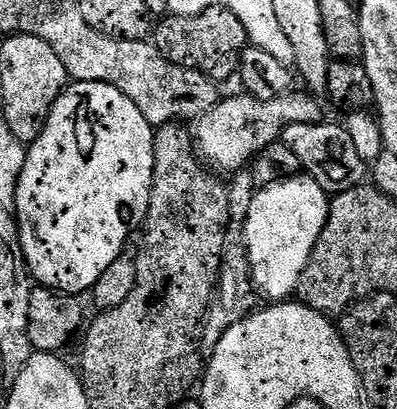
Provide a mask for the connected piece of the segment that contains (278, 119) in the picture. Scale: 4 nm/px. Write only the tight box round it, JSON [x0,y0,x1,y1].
[191,90,326,172]

